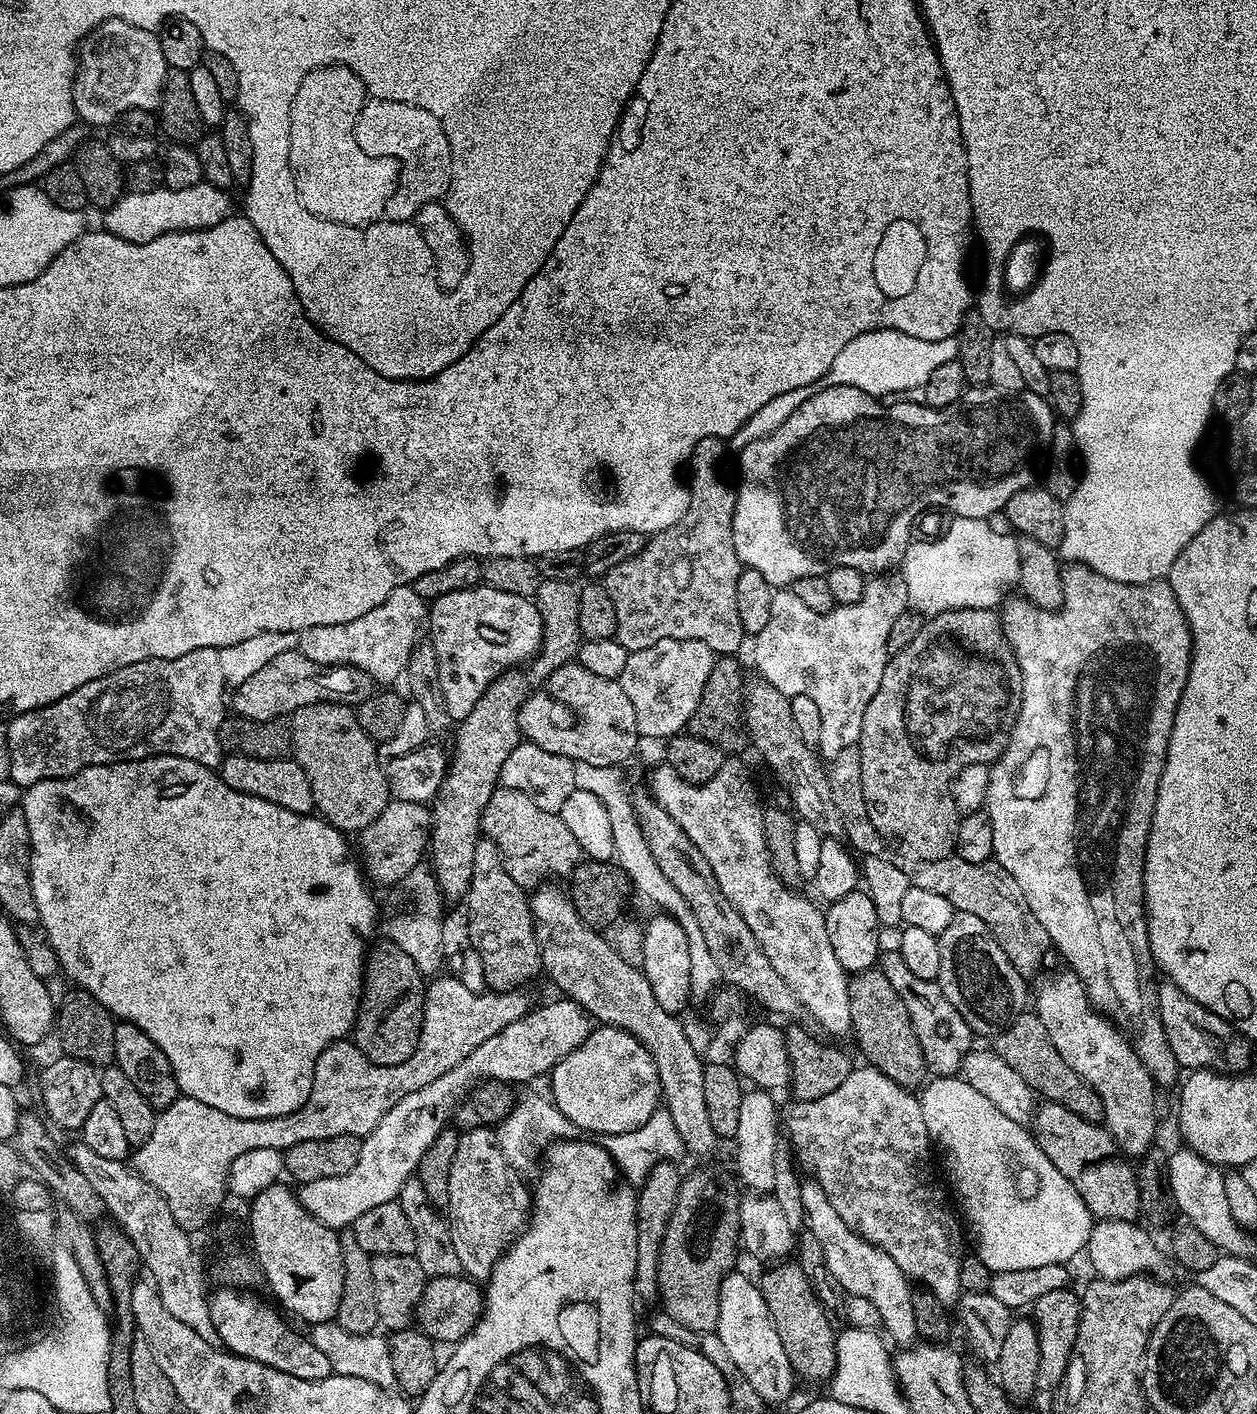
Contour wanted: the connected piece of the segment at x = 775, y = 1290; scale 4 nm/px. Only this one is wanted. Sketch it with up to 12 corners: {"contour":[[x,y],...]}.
{"contour":[[796,1262],[758,1280],[797,1377],[831,1381],[837,1329]]}

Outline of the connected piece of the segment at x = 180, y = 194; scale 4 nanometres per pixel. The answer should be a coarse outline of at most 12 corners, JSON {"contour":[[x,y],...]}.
{"contour":[[207,182],[125,191],[103,231],[135,244],[213,228],[230,215]]}

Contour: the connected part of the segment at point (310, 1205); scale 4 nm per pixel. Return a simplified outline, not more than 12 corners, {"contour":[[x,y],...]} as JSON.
{"contour":[[567,998],[533,1007],[360,1142],[350,1174],[299,1185],[318,1222],[347,1229],[396,1200],[430,1142],[485,1080],[519,1086],[586,1042]]}

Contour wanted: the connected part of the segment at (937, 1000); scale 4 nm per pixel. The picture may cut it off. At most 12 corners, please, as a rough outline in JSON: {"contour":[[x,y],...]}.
{"contour":[[899,951],[878,967],[906,1005],[933,1077],[956,1076],[972,1027]]}

